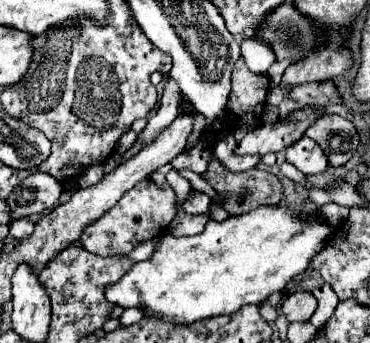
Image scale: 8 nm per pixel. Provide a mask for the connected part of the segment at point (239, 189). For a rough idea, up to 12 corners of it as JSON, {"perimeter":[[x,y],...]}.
{"perimeter":[[213,158],[209,184],[227,192],[223,206],[233,216],[283,194],[275,174],[257,168],[229,172]]}

